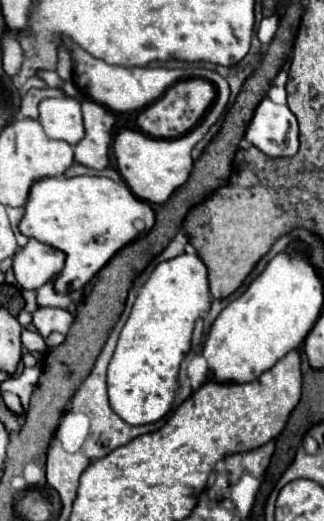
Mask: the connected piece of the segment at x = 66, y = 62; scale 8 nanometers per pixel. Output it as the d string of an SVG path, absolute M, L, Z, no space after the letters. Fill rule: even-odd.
M59 46L57 48L57 74L59 74L59 78L63 78L63 80L69 80L71 78L71 70L73 70L73 64L71 64L71 54L63 48L63 46Z

